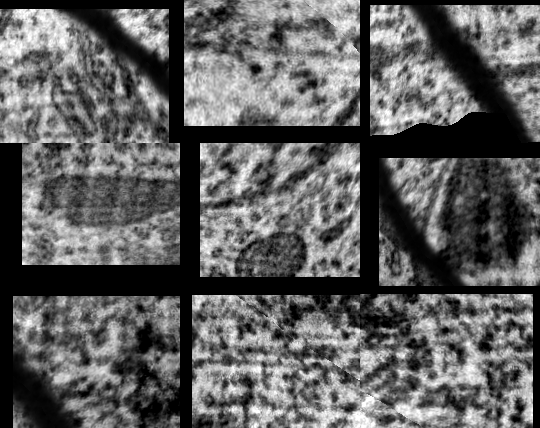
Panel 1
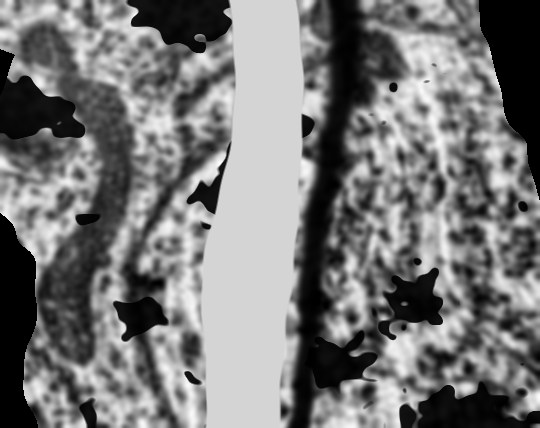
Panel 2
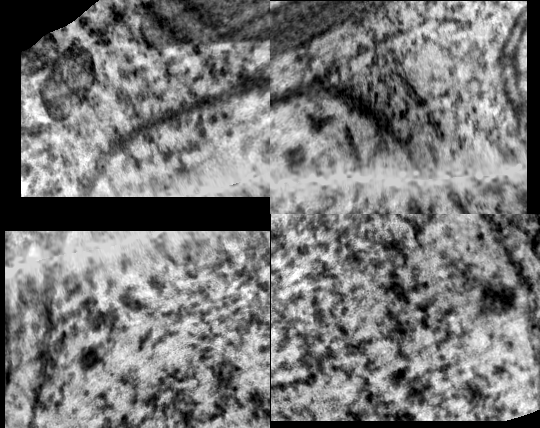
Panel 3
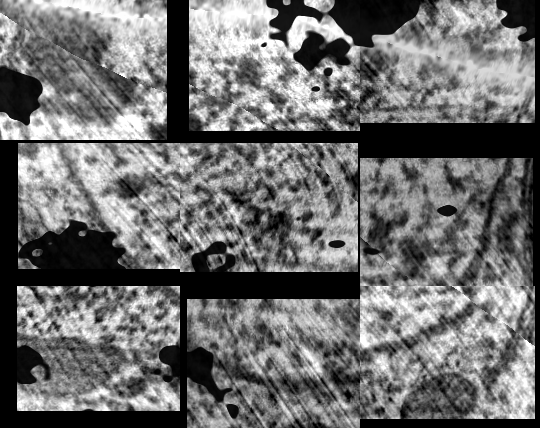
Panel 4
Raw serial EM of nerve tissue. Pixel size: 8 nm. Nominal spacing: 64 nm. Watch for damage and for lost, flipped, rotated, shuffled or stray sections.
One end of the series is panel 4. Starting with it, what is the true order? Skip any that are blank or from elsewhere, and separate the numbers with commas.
4, 1, 2, 3

